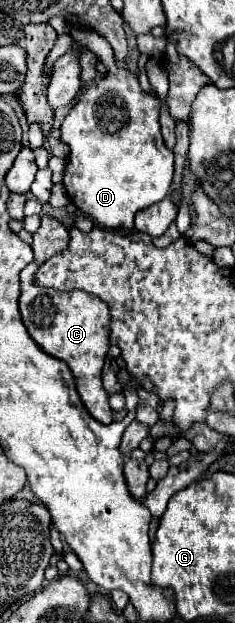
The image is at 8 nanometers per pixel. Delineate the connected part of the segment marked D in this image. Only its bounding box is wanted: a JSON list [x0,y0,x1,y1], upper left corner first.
[61,63,173,229]

